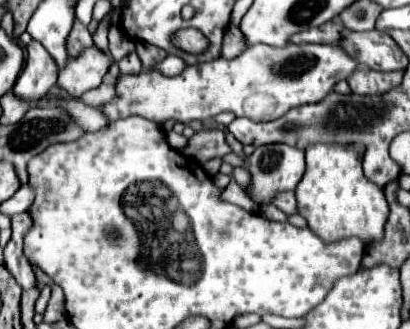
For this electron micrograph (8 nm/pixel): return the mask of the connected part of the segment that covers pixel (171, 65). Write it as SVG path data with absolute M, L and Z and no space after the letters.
M167 55L161 63L155 65L155 69L157 69L159 73L167 75L167 77L175 77L175 75L183 73L185 67L187 67L185 61L181 61L181 57L177 57L177 55Z

